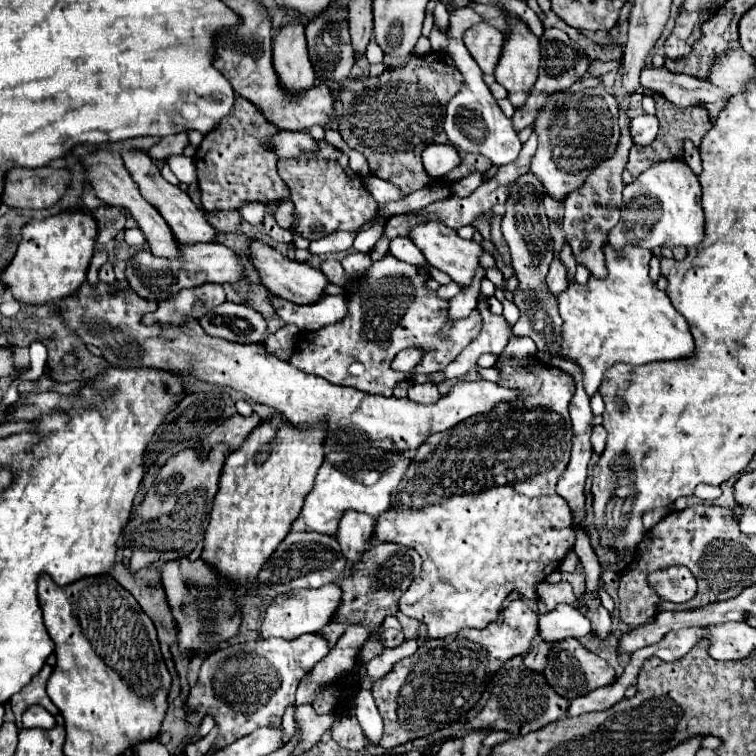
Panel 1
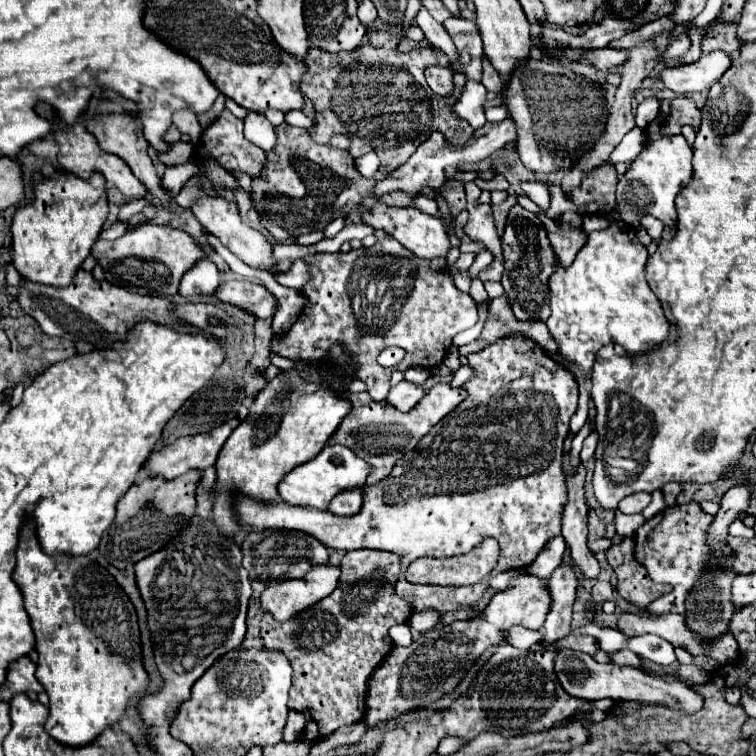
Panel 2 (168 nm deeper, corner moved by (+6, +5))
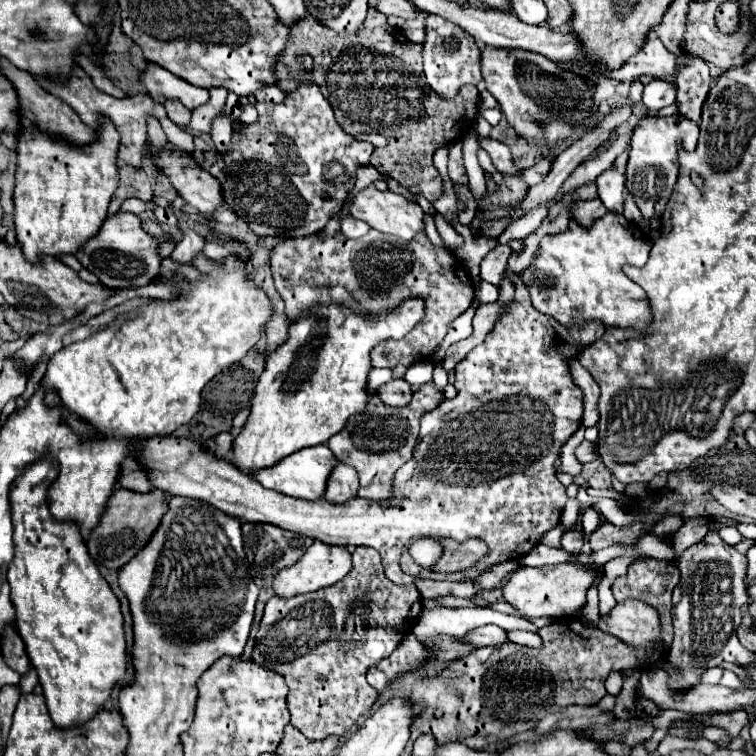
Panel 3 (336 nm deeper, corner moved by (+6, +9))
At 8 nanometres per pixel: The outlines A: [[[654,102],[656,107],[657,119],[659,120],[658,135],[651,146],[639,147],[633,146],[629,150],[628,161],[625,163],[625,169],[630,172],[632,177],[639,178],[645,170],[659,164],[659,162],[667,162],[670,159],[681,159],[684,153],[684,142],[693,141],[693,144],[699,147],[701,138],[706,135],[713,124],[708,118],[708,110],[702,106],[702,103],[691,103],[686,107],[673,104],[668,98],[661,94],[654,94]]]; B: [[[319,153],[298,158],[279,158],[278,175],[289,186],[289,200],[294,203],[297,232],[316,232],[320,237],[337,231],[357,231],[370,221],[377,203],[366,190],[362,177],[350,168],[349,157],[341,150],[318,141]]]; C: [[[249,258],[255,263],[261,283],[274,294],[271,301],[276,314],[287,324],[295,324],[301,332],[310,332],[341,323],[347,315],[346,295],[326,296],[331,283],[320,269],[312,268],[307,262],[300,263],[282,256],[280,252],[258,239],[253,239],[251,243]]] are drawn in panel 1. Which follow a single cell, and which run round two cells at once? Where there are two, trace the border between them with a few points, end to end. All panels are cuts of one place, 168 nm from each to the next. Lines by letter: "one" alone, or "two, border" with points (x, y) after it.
A: one
B: one
C: two, border (326, 296), (320, 301), (310, 304), (297, 304), (280, 297), (274, 297)

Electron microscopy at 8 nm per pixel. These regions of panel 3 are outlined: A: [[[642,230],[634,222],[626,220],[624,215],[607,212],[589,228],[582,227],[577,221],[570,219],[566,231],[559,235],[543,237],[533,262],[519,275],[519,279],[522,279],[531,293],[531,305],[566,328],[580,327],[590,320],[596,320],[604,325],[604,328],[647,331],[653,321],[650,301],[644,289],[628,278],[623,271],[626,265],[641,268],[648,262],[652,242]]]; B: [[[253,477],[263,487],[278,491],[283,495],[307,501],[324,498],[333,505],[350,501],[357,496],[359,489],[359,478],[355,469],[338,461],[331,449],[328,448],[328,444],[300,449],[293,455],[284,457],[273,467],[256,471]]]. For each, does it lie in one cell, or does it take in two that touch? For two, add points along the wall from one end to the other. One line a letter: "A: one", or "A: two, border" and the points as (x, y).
A: one
B: two, border (340, 463), (329, 473), (323, 497)

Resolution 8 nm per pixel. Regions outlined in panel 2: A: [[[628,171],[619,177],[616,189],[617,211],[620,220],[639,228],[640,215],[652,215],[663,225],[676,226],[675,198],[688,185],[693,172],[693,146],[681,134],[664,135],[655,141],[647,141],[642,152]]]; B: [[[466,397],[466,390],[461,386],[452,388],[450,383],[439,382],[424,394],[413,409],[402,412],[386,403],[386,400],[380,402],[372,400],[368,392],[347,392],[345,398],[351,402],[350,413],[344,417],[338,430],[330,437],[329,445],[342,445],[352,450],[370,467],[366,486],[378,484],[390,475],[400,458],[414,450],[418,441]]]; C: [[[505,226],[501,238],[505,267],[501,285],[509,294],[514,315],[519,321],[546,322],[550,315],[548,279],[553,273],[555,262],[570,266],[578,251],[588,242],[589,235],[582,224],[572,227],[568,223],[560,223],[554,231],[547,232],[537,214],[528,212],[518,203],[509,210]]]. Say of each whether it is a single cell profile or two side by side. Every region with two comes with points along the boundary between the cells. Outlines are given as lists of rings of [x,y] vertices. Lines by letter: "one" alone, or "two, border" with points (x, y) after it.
A: one
B: one
C: two, border (547, 232), (547, 239), (558, 260)

